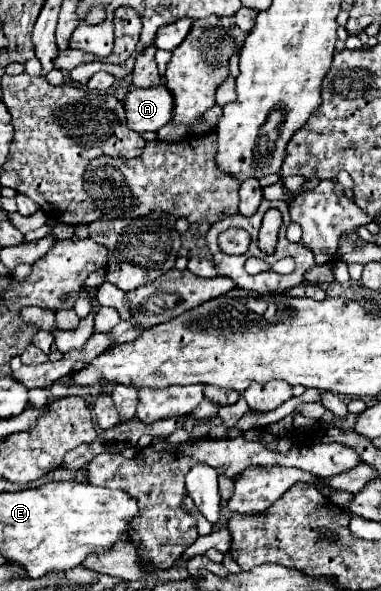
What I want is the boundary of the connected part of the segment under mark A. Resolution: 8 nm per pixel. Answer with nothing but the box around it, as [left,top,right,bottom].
[124,83,174,133]

